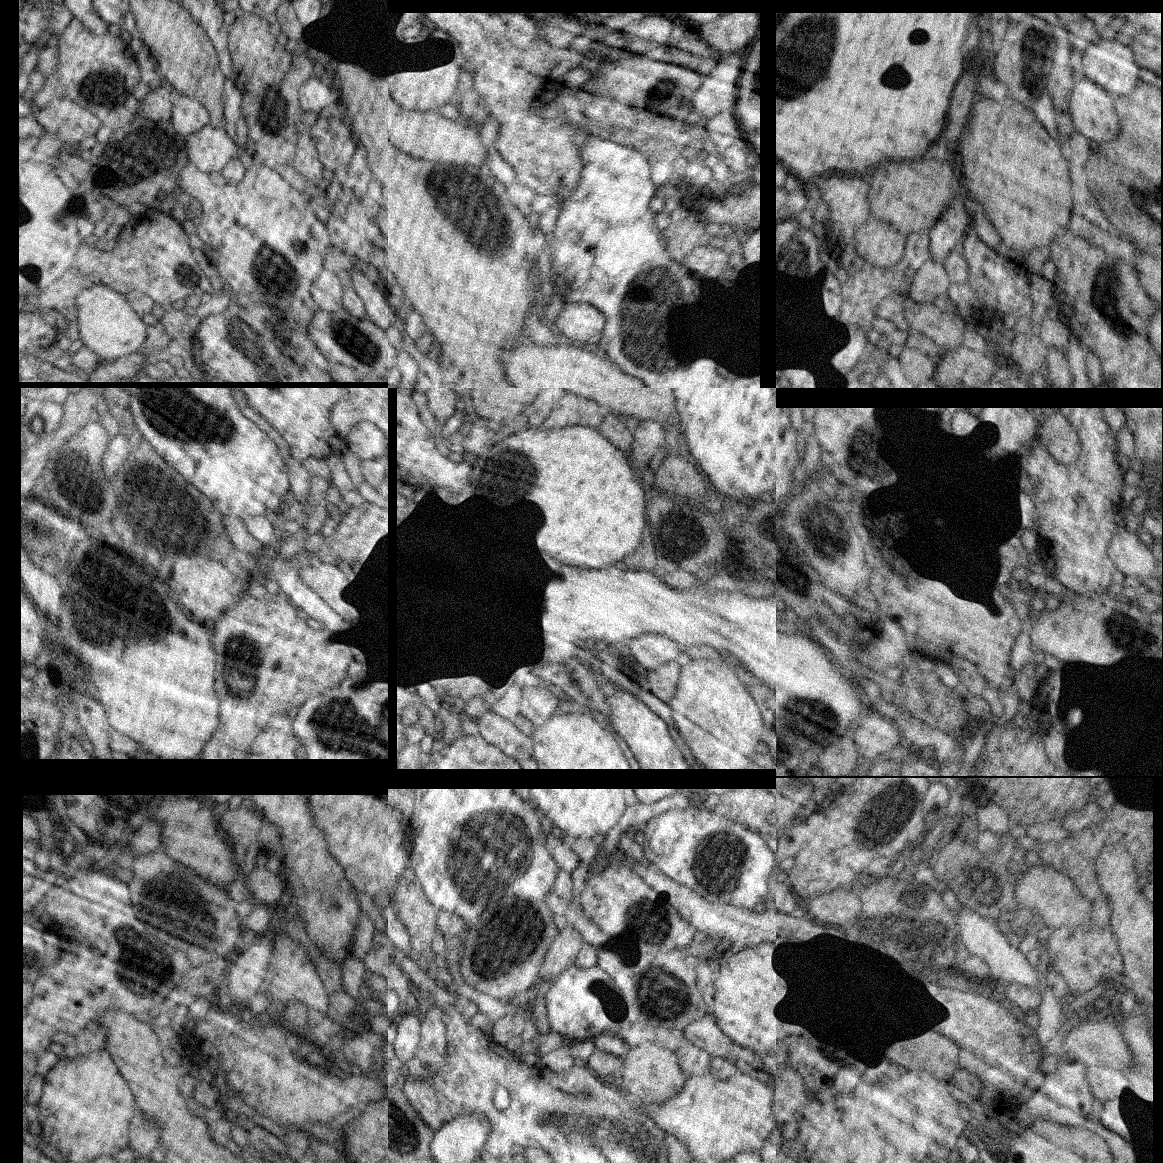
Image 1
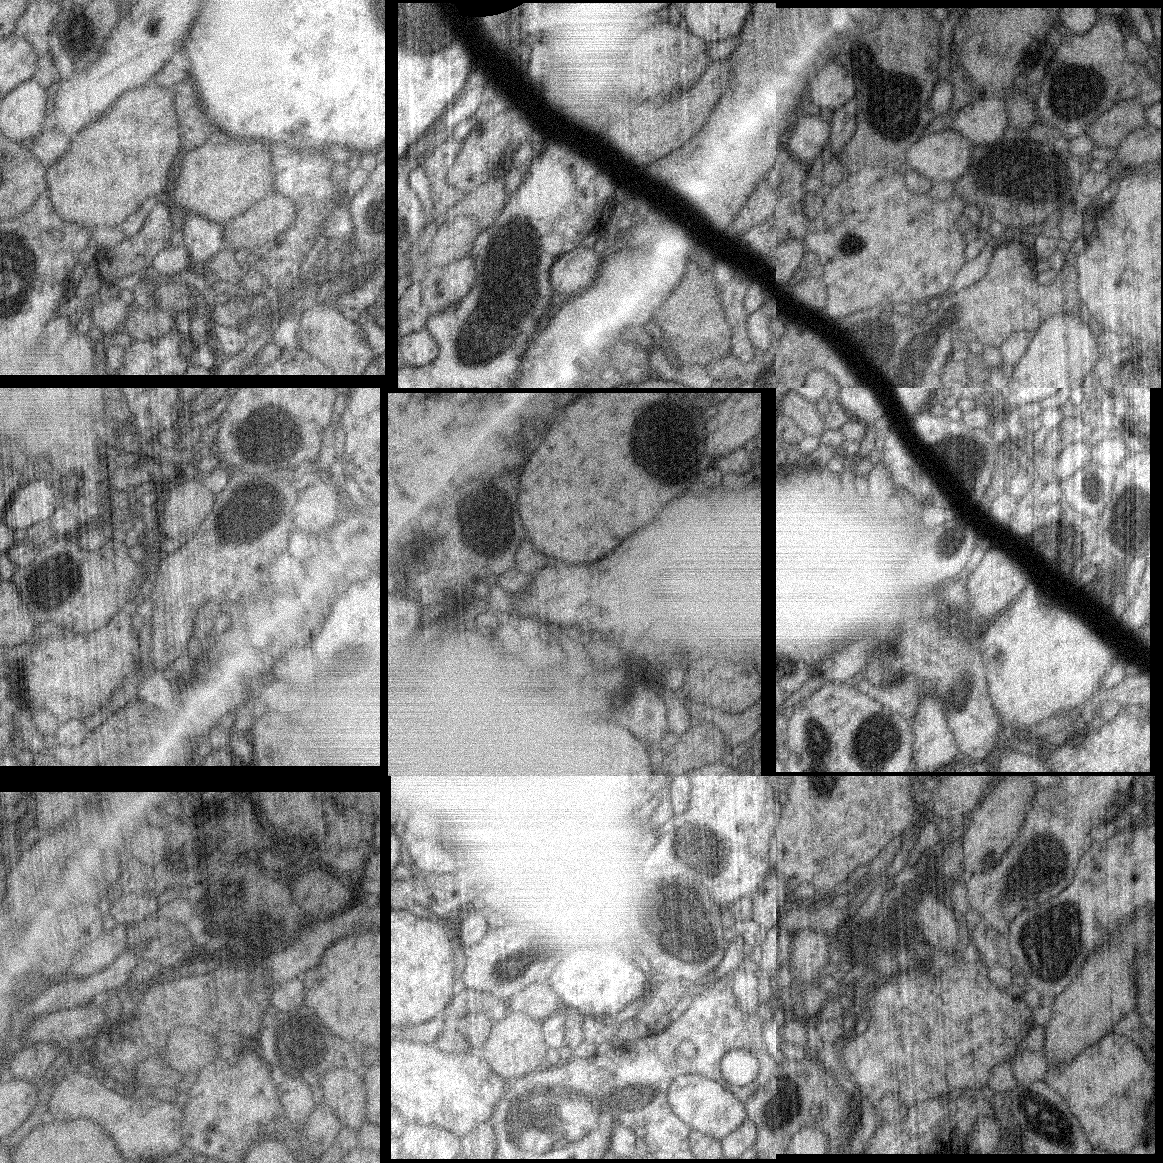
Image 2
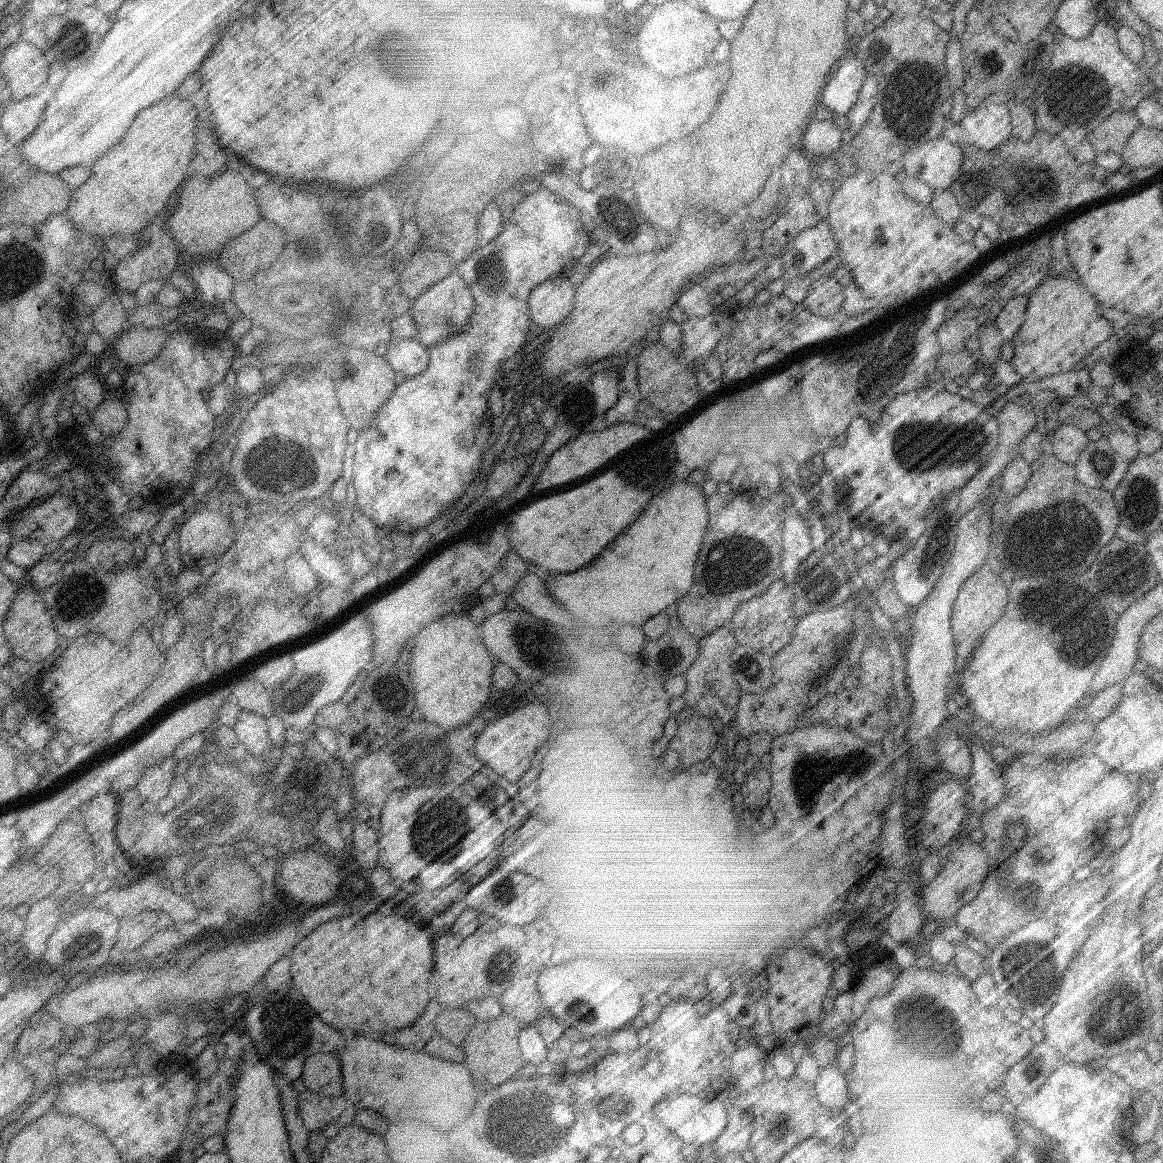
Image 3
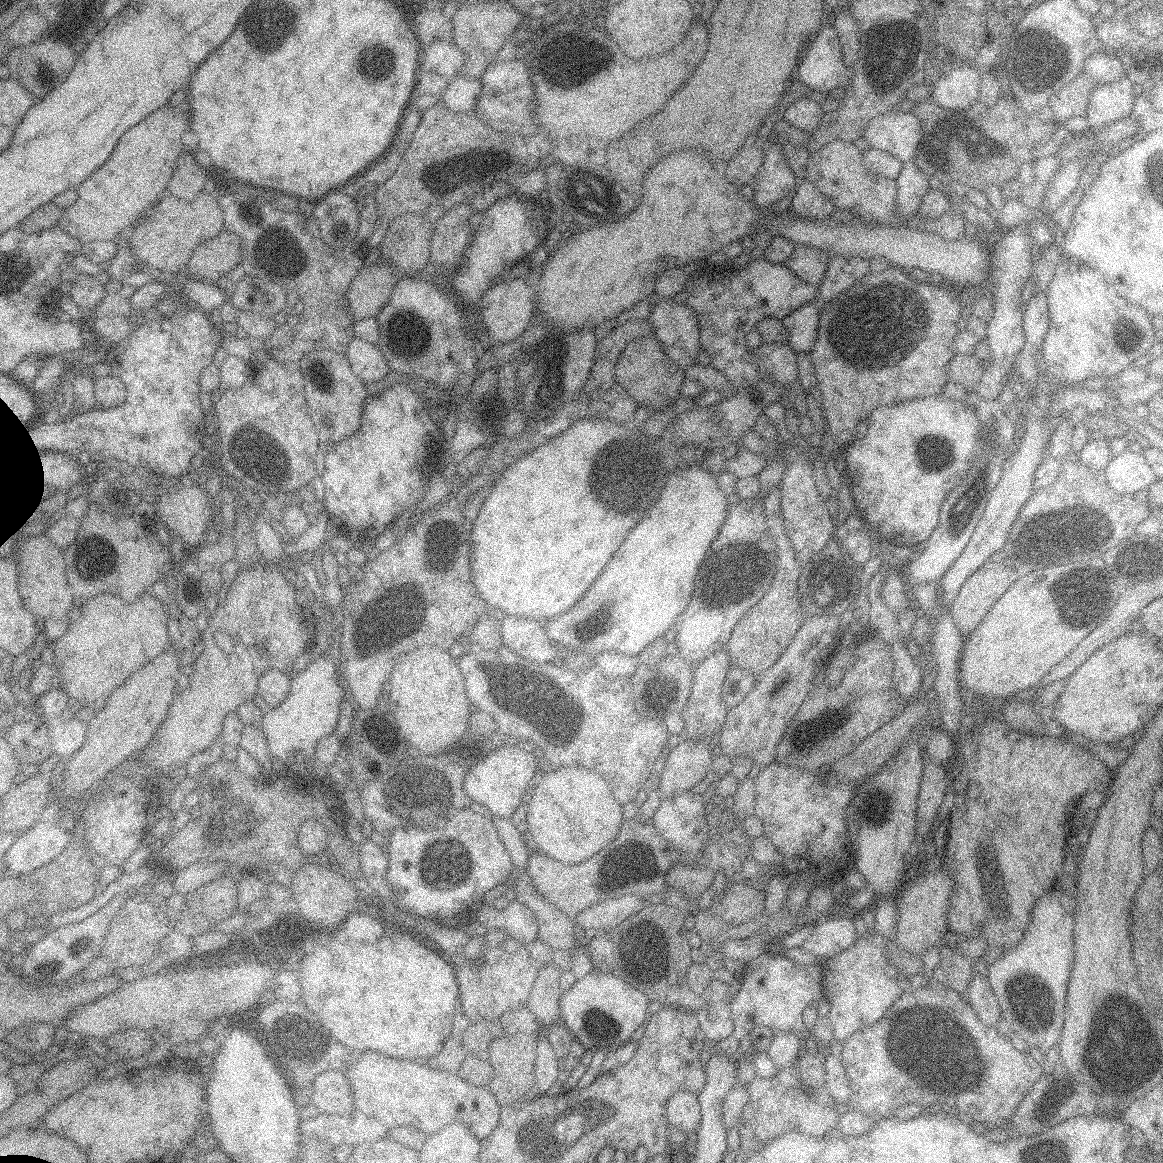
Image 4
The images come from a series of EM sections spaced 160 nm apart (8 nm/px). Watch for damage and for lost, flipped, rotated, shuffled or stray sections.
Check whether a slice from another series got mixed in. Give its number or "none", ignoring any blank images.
none

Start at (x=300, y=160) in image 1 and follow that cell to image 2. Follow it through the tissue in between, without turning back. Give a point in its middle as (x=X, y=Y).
(x=843, y=124)

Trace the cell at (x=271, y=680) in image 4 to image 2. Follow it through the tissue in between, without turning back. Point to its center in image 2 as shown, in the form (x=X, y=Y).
(x=300, y=667)

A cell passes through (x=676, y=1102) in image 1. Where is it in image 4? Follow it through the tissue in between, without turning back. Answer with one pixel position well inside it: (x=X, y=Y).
(x=401, y=1094)

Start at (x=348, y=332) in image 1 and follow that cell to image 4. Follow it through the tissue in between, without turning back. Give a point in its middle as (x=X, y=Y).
(x=728, y=303)

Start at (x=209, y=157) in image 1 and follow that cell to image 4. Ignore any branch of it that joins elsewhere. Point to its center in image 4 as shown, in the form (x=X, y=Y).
(x=900, y=134)

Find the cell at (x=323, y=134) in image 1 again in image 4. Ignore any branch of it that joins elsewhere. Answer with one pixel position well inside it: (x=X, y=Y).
(x=804, y=114)

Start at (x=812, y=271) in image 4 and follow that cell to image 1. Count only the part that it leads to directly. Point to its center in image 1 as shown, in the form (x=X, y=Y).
(x=328, y=294)

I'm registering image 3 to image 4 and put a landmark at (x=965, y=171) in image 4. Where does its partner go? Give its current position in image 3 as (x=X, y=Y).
(x=989, y=206)

